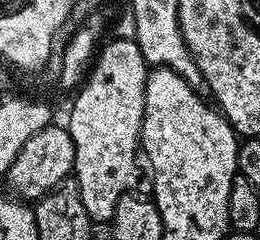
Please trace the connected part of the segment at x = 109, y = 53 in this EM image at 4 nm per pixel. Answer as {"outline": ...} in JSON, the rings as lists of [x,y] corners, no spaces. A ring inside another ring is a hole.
{"outline":[[[115,36],[112,39],[112,42],[102,43],[85,81],[74,95],[71,119],[65,122],[75,145],[73,177],[79,185],[81,204],[85,204],[85,212],[89,212],[95,224],[110,223],[119,197],[132,193],[139,182],[135,153],[138,155],[141,150],[149,67],[134,38]]]}

